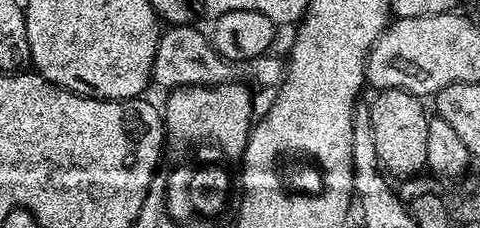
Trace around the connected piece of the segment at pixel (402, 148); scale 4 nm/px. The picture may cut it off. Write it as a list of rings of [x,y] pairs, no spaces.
[[[388,88],[377,93],[370,105],[373,127],[373,141],[376,142],[376,154],[381,167],[391,177],[414,176],[426,168],[428,154],[428,126],[430,120],[422,109],[423,101],[411,92]]]

